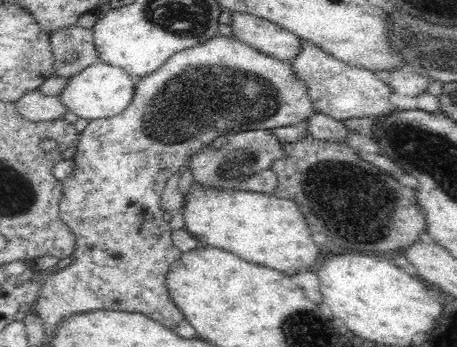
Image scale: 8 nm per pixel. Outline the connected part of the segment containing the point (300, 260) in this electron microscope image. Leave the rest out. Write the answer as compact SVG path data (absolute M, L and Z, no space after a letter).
M193 183L190 190L188 190L188 194L184 195L183 203L184 205L181 209L181 212L185 222L184 229L192 234L192 236L194 236L202 246L219 248L220 250L231 252L242 260L247 260L250 263L258 265L266 265L268 268L273 268L277 271L284 272L284 274L288 274L288 276L296 274L296 270L300 270L300 268L314 266L314 264L320 260L320 254L326 254L326 252L320 252L320 246L322 245L316 244L314 241L312 241L311 228L308 226L308 224L306 224L306 220L304 220L304 216L302 216L302 211L299 209L298 204L292 200L284 198L280 199L274 195L268 195L260 192L237 191L236 189L223 190L214 187L203 187L200 184Z

